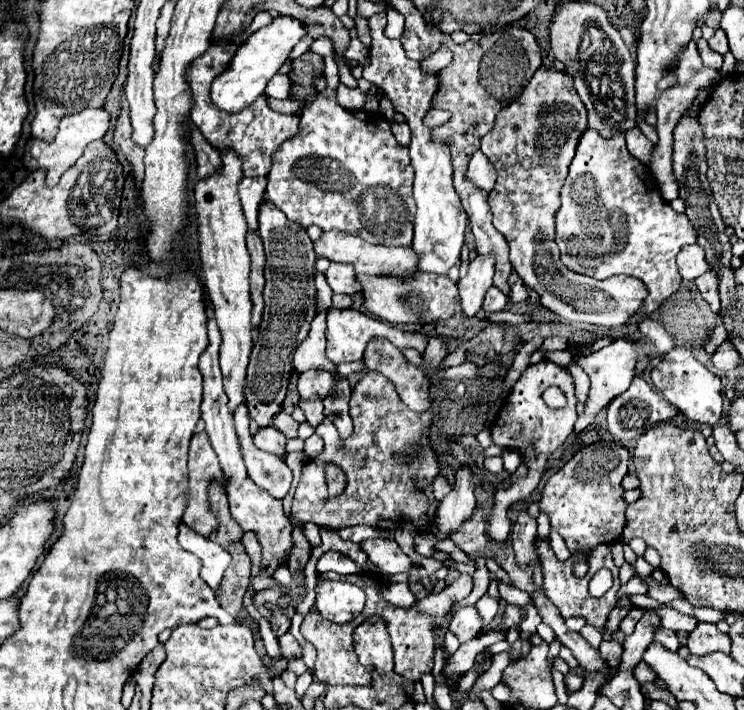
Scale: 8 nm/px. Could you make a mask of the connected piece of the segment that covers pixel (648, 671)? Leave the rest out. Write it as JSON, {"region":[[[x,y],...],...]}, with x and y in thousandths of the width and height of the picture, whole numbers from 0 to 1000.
{"region":[[[866,931],[855,939],[852,951],[855,951],[855,956],[860,956],[860,962],[882,962],[884,959],[882,945],[876,945],[876,939],[871,939],[871,934],[866,934]]]}

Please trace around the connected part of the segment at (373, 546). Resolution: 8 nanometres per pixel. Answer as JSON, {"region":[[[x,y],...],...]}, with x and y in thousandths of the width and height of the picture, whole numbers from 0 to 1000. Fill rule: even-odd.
{"region":[[[495,759],[484,768],[503,799],[513,807],[548,807],[554,787],[524,759]]]}

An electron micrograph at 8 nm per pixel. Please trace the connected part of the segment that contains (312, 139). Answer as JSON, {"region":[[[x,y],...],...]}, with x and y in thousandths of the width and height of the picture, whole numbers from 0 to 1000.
{"region":[[[438,51],[422,56],[417,69],[435,82],[438,125],[425,131],[422,142],[414,145],[403,159],[403,185],[392,196],[382,199],[366,218],[366,238],[360,244],[358,280],[368,286],[382,303],[403,314],[406,320],[427,317],[433,325],[454,323],[462,328],[481,328],[495,342],[522,345],[551,345],[559,283],[554,277],[554,232],[548,207],[532,201],[524,173],[511,159],[468,156],[452,145],[452,123],[457,120],[454,94],[449,86],[449,63]]]}

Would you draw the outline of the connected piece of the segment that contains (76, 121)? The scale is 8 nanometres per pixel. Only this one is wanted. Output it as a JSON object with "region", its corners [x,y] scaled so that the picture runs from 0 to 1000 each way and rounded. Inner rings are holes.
{"region":[[[116,151],[113,156],[108,159],[99,159],[99,162],[91,162],[81,170],[81,182],[73,193],[70,201],[62,201],[56,196],[40,196],[35,201],[35,213],[32,213],[32,232],[38,241],[48,241],[54,235],[62,235],[65,238],[65,246],[62,246],[62,258],[65,263],[73,263],[81,249],[108,224],[108,218],[113,215],[116,204],[129,199],[129,196],[137,196],[140,187],[145,185],[148,179],[148,159],[140,154],[140,151],[132,151],[132,154],[124,154],[124,151]]]}

